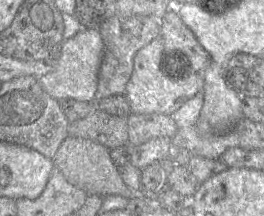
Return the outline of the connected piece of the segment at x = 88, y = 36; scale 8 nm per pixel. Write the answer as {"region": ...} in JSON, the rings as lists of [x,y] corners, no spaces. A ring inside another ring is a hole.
{"region":[[[82,28],[77,34],[63,41],[55,57],[53,71],[39,77],[41,87],[56,100],[72,98],[94,103],[103,53],[104,42],[99,29]]]}

